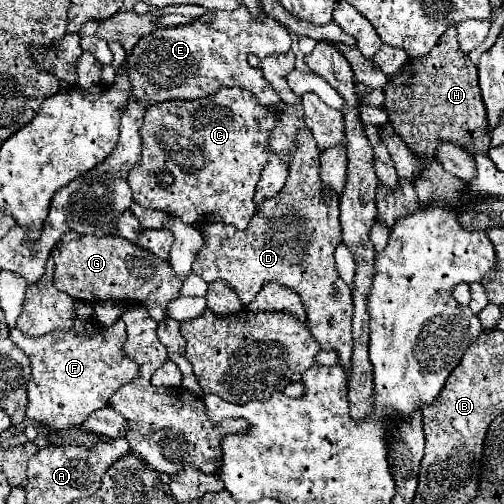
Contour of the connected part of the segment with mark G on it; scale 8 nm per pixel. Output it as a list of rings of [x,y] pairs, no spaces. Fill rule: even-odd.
[[[68,231],[54,245],[52,259],[56,263],[54,285],[72,299],[92,305],[104,301],[128,301],[140,303],[148,311],[150,305],[164,309],[170,299],[178,297],[182,287],[182,281],[174,277],[168,261],[154,257],[154,253],[126,241],[124,237],[96,237]]]

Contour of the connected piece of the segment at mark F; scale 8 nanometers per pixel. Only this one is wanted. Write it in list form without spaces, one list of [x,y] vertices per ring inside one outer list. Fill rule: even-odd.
[[[116,321],[112,327],[106,327],[104,333],[98,335],[80,335],[78,331],[54,331],[42,337],[26,337],[16,327],[10,329],[10,339],[28,355],[30,359],[30,381],[28,381],[28,407],[26,417],[34,425],[48,425],[52,429],[70,429],[80,427],[82,421],[92,413],[108,405],[108,399],[120,389],[124,383],[130,383],[138,375],[138,363],[130,359],[122,351],[122,343],[126,341],[126,325],[124,321]]]

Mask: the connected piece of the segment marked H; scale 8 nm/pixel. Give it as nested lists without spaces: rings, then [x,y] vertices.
[[[450,27],[424,59],[412,59],[386,85],[386,111],[396,133],[418,155],[434,157],[440,141],[454,141],[470,155],[488,153],[486,109],[480,97],[476,65],[460,51],[456,27]]]

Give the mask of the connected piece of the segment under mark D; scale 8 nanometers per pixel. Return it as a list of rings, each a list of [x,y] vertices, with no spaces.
[[[308,127],[298,133],[296,143],[298,143],[298,147],[290,159],[290,173],[288,173],[284,189],[278,195],[266,199],[262,205],[258,205],[256,215],[248,223],[248,229],[244,229],[244,231],[238,231],[230,225],[216,223],[216,221],[206,223],[204,225],[206,243],[202,247],[202,253],[198,253],[198,257],[196,257],[192,271],[208,283],[218,281],[218,279],[230,283],[236,289],[238,297],[242,297],[240,301],[244,301],[244,305],[252,303],[256,299],[258,291],[262,289],[262,285],[268,281],[278,281],[278,283],[294,289],[302,297],[302,303],[304,303],[306,315],[308,315],[308,325],[310,325],[314,339],[320,343],[320,347],[324,351],[336,351],[338,359],[340,359],[338,365],[342,365],[346,369],[346,373],[350,373],[354,303],[352,303],[352,291],[338,275],[336,263],[334,263],[334,251],[342,243],[342,229],[340,229],[340,221],[338,221],[338,215],[340,215],[338,193],[326,189],[320,181],[320,161],[318,161],[320,151],[314,145],[314,137]]]

